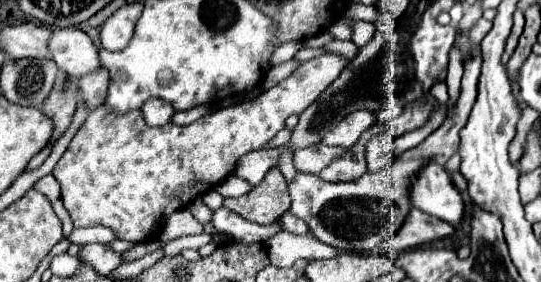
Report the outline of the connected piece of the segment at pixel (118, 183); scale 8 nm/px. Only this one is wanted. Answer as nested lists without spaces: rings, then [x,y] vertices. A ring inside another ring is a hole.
[[[325,53],[321,57],[309,59],[291,77],[271,87],[269,91],[263,91],[259,97],[217,109],[187,127],[173,123],[161,127],[149,127],[143,121],[141,111],[129,111],[125,115],[117,115],[111,107],[103,107],[103,105],[95,107],[93,111],[89,111],[89,117],[79,127],[67,151],[61,155],[59,163],[53,169],[53,177],[61,185],[61,199],[71,215],[73,225],[75,227],[105,225],[111,227],[119,239],[131,243],[159,237],[167,217],[173,211],[185,209],[199,193],[203,195],[205,191],[221,183],[225,177],[229,177],[231,171],[235,169],[235,163],[245,153],[263,149],[285,127],[285,119],[293,113],[305,111],[339,77],[339,73],[345,69],[347,63],[349,63],[347,57],[333,53]]]

